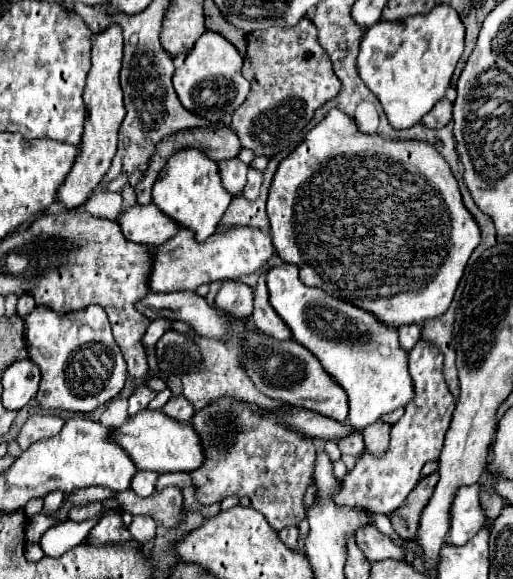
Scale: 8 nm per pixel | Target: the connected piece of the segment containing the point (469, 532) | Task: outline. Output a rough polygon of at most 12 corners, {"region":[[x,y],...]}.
{"region":[[480,485],[458,487],[446,541],[464,545],[486,523]]}

